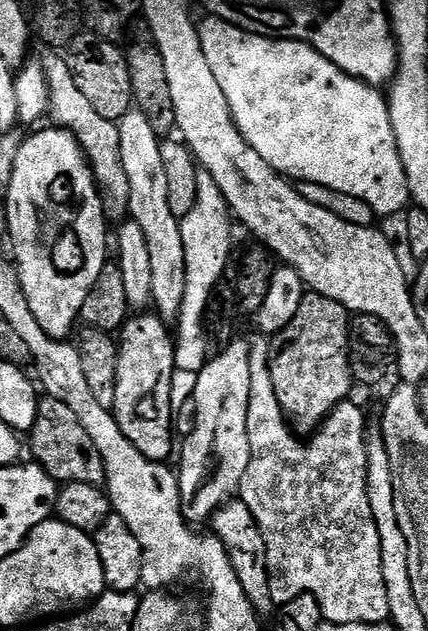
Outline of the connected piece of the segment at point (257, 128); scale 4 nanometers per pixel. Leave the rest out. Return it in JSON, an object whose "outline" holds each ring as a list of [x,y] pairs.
{"outline":[[[213,17],[201,20],[198,36],[204,57],[208,57],[208,65],[212,65],[212,73],[216,73],[224,97],[228,97],[238,132],[272,169],[291,181],[324,185],[348,193],[348,197],[360,197],[378,217],[401,216],[411,206],[404,161],[400,161],[400,149],[396,149],[396,133],[392,133],[390,108],[379,88],[352,78],[332,65],[315,47],[294,39],[253,35]]]}

